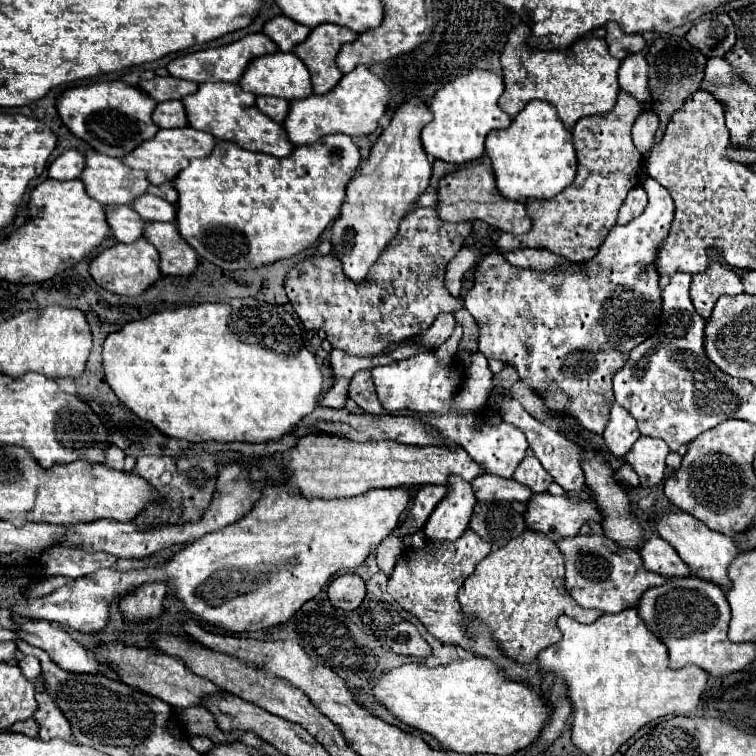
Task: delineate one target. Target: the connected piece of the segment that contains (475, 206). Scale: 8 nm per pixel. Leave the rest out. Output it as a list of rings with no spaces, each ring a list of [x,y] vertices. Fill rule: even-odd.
[[[479,163],[457,169],[439,181],[437,211],[439,211],[439,217],[443,221],[449,221],[449,223],[481,219],[481,221],[485,221],[485,223],[501,229],[501,231],[509,231],[515,235],[531,231],[531,219],[525,211],[525,205],[519,201],[511,201],[511,199],[503,197],[495,187],[493,169],[487,165],[479,165]]]

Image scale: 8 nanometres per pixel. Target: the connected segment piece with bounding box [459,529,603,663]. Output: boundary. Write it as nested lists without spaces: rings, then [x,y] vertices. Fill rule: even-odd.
[[[527,529],[523,535],[511,539],[505,547],[491,551],[483,561],[477,563],[473,575],[465,579],[459,589],[459,601],[465,613],[481,619],[493,633],[495,641],[501,645],[505,655],[509,655],[517,663],[533,663],[537,653],[545,647],[557,643],[561,639],[561,631],[557,629],[557,617],[569,615],[579,623],[593,623],[603,613],[599,609],[583,609],[565,589],[565,569],[563,569],[563,553],[557,543],[539,531]]]

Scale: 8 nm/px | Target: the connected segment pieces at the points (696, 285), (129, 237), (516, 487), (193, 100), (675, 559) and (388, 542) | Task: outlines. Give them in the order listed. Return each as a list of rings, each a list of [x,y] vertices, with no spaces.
[[[711,261],[705,273],[699,273],[691,281],[691,301],[697,313],[703,319],[709,319],[715,307],[715,301],[721,295],[739,295],[743,293],[743,283],[735,271],[721,265],[719,261]]]
[[[107,205],[105,207],[107,223],[119,243],[135,243],[143,237],[145,221],[131,205]]]
[[[483,473],[471,481],[473,491],[479,501],[519,501],[519,503],[529,503],[531,497],[535,495],[529,487],[523,487],[515,479],[505,479],[497,475]]]
[[[201,83],[195,95],[187,95],[187,99],[183,99],[183,105],[189,125],[199,131],[207,131],[217,139],[233,141],[243,149],[261,151],[273,157],[287,157],[293,151],[285,129],[263,115],[255,105],[255,95],[245,93],[237,83]]]
[[[655,535],[647,537],[639,547],[639,555],[647,571],[653,571],[665,577],[687,577],[689,575],[689,567],[685,567],[677,551],[661,537],[655,537]]]
[[[391,533],[391,535],[377,547],[377,551],[375,551],[375,555],[377,555],[377,565],[379,565],[379,569],[381,569],[383,573],[387,573],[387,575],[393,571],[393,565],[395,565],[395,561],[399,559],[399,555],[401,555],[401,551],[403,551],[403,547],[401,547],[399,543],[403,543],[403,539],[401,539],[399,535]]]

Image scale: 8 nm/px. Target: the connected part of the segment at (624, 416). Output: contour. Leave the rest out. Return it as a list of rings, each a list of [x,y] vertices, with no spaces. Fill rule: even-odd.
[[[613,405],[611,407],[611,415],[609,415],[609,423],[605,427],[603,439],[607,449],[615,455],[615,457],[623,457],[631,451],[631,447],[635,445],[635,441],[641,437],[635,419],[629,415],[627,409],[623,409],[621,405]]]

